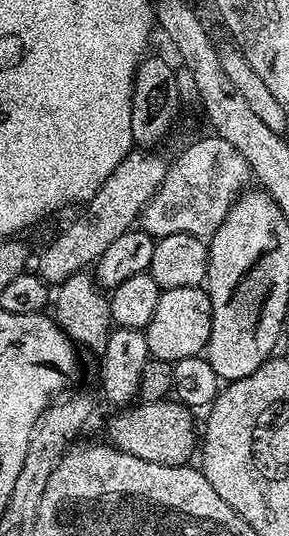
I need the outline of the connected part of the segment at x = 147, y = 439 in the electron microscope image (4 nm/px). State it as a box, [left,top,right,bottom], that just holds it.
[106,398,197,466]

